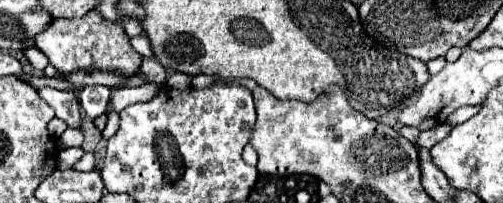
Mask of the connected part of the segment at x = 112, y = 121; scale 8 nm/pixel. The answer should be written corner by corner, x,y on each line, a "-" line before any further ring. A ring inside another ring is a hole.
107,105
105,113
107,113
107,127
103,129
103,137
109,139
119,129
119,113
115,113
115,109
111,109
111,105

